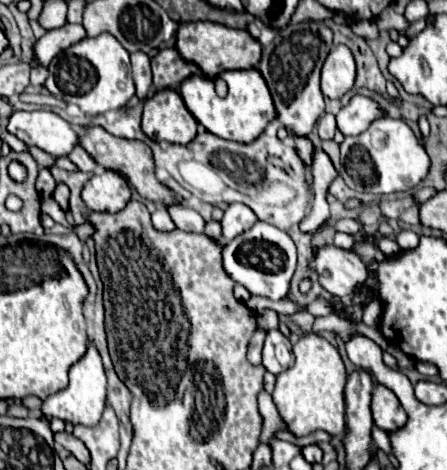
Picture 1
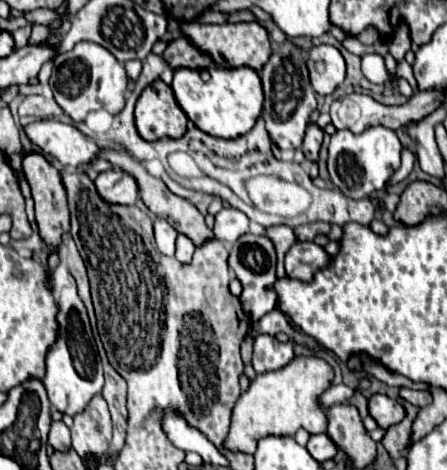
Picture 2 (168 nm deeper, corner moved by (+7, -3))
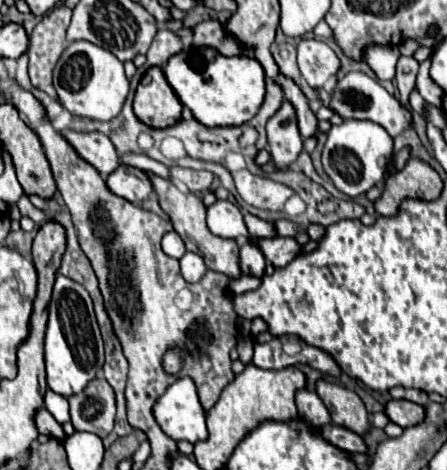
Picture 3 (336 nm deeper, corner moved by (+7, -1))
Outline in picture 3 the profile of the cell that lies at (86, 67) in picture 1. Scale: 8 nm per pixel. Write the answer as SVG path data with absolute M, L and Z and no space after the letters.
M73 41L59 57L53 71L55 89L61 105L77 115L97 121L111 121L121 113L125 97L129 93L129 81L123 71L123 63L103 47L89 41Z

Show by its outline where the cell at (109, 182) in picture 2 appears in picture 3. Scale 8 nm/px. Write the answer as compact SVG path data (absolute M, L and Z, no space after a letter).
M119 165L107 177L107 187L117 197L123 197L131 203L141 203L153 191L147 173L141 169L135 169L135 167L127 167L127 165Z

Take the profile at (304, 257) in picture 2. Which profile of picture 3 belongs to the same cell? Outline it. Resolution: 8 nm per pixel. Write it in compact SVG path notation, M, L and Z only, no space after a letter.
M271 237L271 239L255 239L265 253L265 259L275 267L285 267L293 257L301 253L301 245L289 237Z

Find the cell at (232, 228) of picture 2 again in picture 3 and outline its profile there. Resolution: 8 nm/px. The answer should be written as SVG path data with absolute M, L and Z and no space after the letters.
M215 201L215 205L207 209L207 225L211 233L217 237L227 237L227 239L249 237L239 207L229 201Z

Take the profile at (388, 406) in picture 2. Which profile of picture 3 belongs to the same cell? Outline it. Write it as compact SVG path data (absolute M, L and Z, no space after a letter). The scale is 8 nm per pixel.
M389 401L385 405L385 415L397 423L399 427L411 427L411 425L417 425L423 421L425 417L425 411L421 405L413 403L413 401Z

